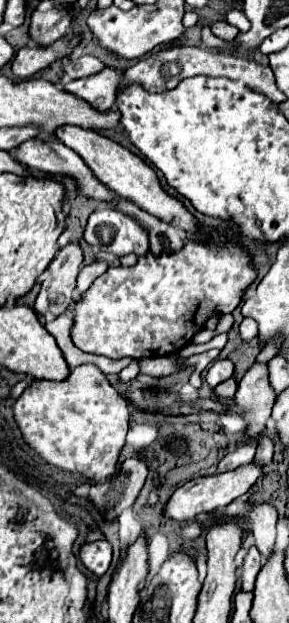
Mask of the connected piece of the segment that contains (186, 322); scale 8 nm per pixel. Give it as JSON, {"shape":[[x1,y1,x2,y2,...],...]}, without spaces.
{"shape":[[185,241,183,249,175,253,153,255,151,251,137,259,133,267,109,267,101,277,97,277,91,287,71,303,73,309,73,343,95,355,105,355,109,359,143,359,143,357,165,357,177,353,185,347,193,335,197,335,211,315,233,313,243,299,247,287,255,281,257,269,253,265,251,253,237,243,223,241,219,245,195,241]]}

